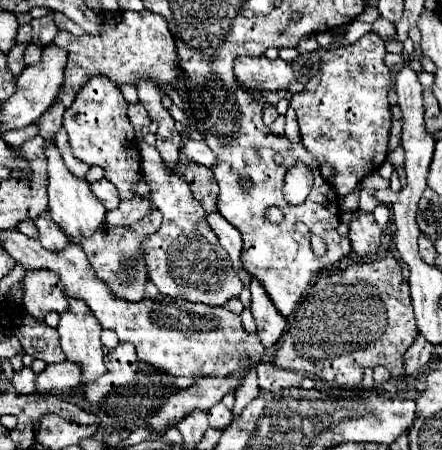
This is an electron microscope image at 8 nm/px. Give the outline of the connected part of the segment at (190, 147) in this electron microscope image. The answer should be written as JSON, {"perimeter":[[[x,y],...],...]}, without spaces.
{"perimeter":[[[184,140],[182,152],[190,162],[196,162],[196,164],[212,166],[216,162],[216,154],[202,140]]]}

